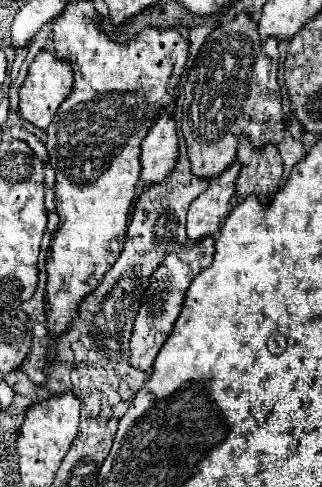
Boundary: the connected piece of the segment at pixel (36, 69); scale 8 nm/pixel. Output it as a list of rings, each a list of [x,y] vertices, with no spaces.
[[[42,49],[30,69],[28,75],[20,87],[20,115],[24,119],[28,119],[30,123],[34,123],[40,129],[46,129],[56,113],[56,109],[60,107],[60,103],[70,95],[72,91],[72,83],[74,83],[74,75],[70,75],[70,63],[66,59],[58,59],[54,53]]]

